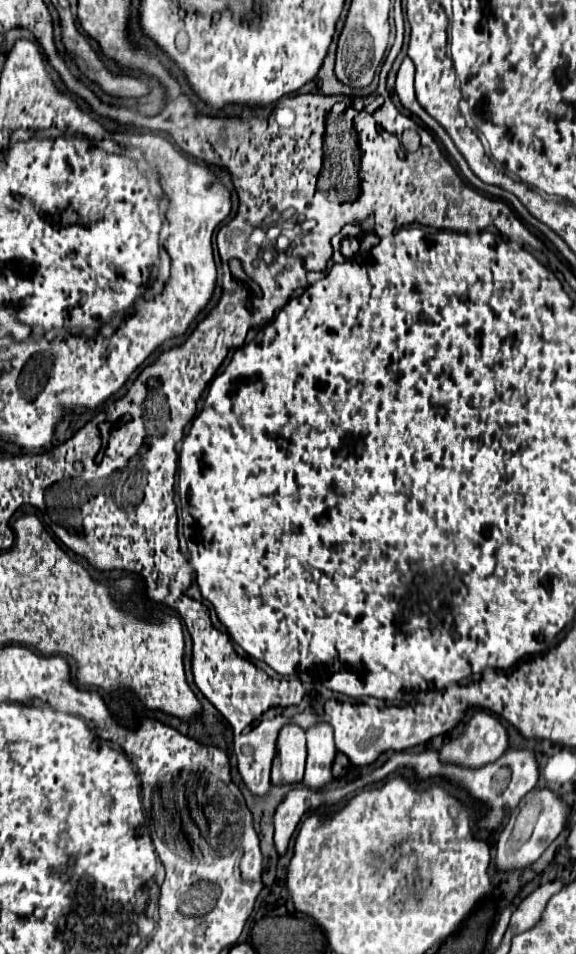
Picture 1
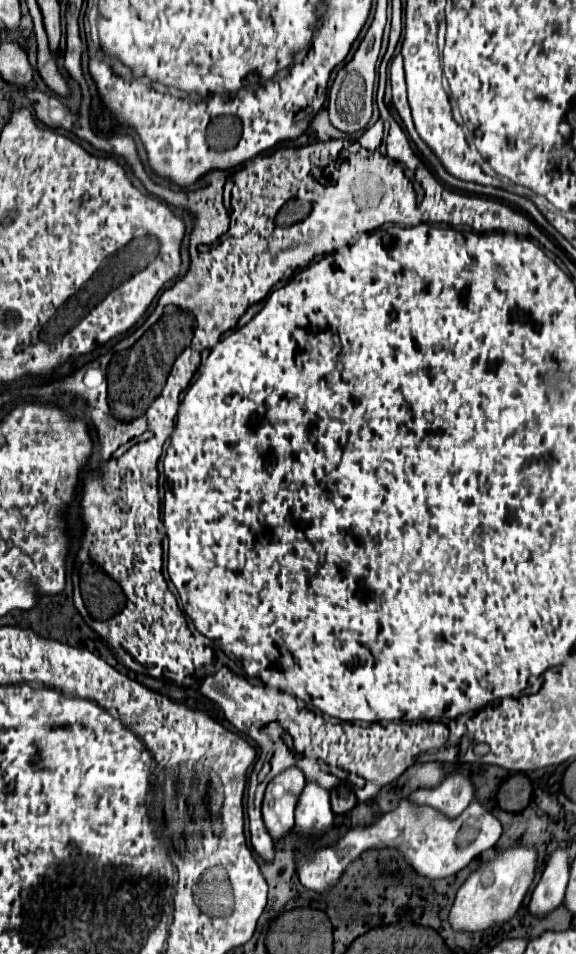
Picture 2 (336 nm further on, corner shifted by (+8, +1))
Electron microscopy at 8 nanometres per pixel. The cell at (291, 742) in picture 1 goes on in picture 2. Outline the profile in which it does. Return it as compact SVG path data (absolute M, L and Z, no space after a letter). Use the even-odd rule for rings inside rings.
M291 766L277 774L265 790L263 820L273 840L283 838L293 828L293 810L299 792L303 790L305 776L297 766Z

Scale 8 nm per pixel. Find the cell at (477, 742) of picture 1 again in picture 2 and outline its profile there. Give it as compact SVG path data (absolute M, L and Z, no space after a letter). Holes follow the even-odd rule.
M453 774L445 776L435 788L417 788L411 794L411 800L417 804L427 804L437 810L443 810L445 816L459 816L467 804L475 798L475 786L469 776Z

